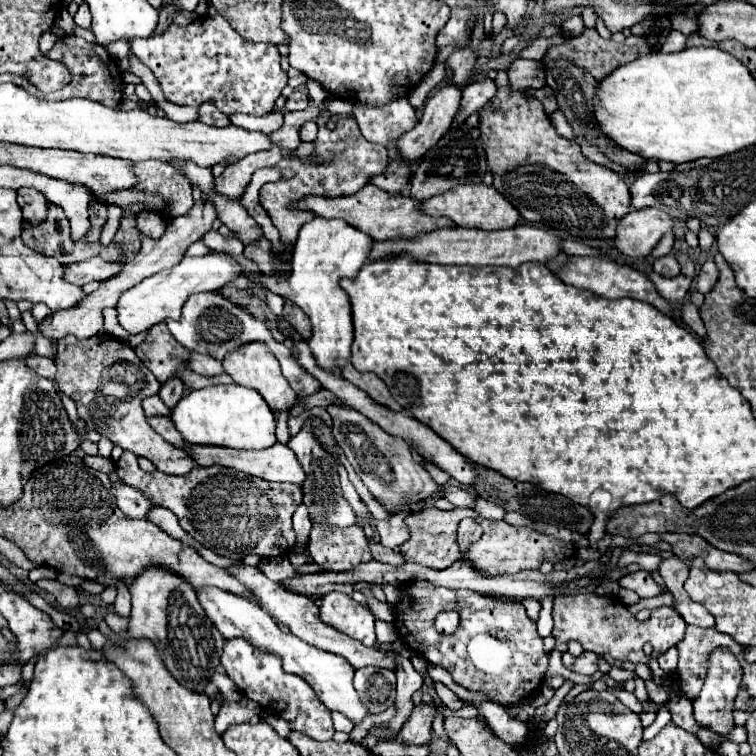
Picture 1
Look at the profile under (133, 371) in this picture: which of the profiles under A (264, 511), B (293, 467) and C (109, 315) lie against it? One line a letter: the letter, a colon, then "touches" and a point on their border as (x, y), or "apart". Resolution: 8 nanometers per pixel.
A: touches (176, 475)
B: touches (189, 455)
C: touches (111, 335)

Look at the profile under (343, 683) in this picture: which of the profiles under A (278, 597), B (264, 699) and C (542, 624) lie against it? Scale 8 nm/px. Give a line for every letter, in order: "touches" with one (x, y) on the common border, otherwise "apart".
A: touches (323, 649)
B: touches (283, 668)
C: apart

